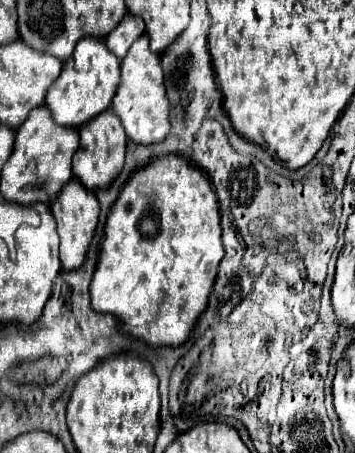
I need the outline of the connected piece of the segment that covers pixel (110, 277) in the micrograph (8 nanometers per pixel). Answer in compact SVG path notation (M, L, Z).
M165 155L159 159L153 159L145 169L137 171L135 175L131 175L131 179L123 185L119 199L113 203L111 213L107 217L105 223L105 241L101 245L101 253L99 253L99 261L91 279L91 307L97 313L109 313L115 315L115 319L119 319L123 333L145 341L149 347L179 347L187 341L191 329L195 327L199 315L205 311L207 307L207 299L213 291L213 283L215 283L215 275L219 269L219 263L223 259L225 251L223 251L223 243L221 243L221 225L219 225L219 205L215 199L215 191L211 187L209 177L195 167L195 163L187 161L181 155Z

